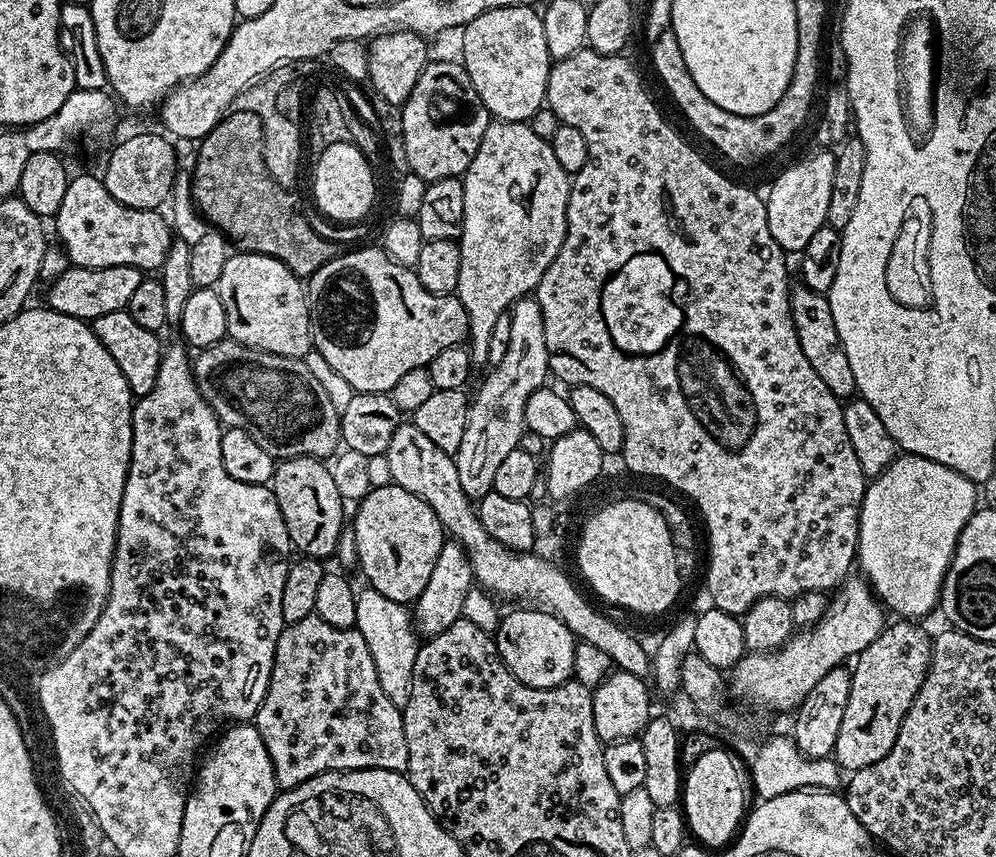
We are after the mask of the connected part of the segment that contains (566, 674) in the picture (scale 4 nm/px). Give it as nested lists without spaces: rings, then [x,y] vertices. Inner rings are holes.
[[[532,606],[521,608],[524,608],[521,612],[512,612],[508,617],[505,615],[494,633],[496,649],[500,651],[504,665],[523,684],[535,688],[553,688],[573,679],[574,650],[578,641],[572,631],[547,610],[537,610]]]

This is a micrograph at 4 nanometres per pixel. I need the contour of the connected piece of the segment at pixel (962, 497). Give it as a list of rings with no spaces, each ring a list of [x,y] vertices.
[[[907,454],[897,455],[892,464],[865,487],[864,501],[860,507],[860,537],[856,547],[858,568],[865,572],[861,573],[866,577],[869,589],[876,593],[880,603],[884,605],[889,613],[897,612],[895,615],[900,618],[920,618],[916,616],[924,616],[931,608],[935,609],[939,605],[940,587],[944,585],[944,575],[952,561],[960,531],[964,529],[966,522],[978,508],[978,503],[976,504],[976,487],[978,487],[977,481],[958,474],[958,470],[950,470],[950,466],[942,466],[942,462],[934,462],[930,458]]]

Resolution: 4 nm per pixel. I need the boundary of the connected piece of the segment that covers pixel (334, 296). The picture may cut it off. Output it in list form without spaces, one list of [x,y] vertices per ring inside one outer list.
[[[362,246],[353,247],[353,252],[345,251],[343,254],[334,257],[330,262],[326,262],[326,266],[319,268],[318,271],[316,271],[316,273],[307,281],[306,295],[308,297],[308,325],[312,331],[312,347],[315,351],[322,354],[322,358],[326,358],[326,362],[330,362],[330,366],[334,366],[334,370],[338,370],[338,374],[342,374],[342,378],[346,378],[346,382],[350,382],[353,393],[391,393],[394,382],[398,382],[398,378],[402,378],[402,374],[406,374],[406,370],[427,368],[428,363],[430,363],[435,356],[442,354],[442,350],[463,345],[465,341],[467,341],[468,319],[466,318],[466,310],[462,306],[459,296],[455,294],[439,296],[430,290],[426,290],[422,286],[422,282],[418,282],[415,271],[406,266],[402,266],[398,262],[394,262],[388,257],[388,255],[386,255],[383,247],[358,247]]]

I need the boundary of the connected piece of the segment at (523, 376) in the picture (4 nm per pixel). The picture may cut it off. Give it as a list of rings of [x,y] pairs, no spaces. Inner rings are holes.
[[[534,298],[517,300],[507,315],[510,318],[510,346],[506,346],[502,362],[491,365],[492,373],[481,382],[476,396],[474,392],[471,397],[466,434],[454,457],[462,490],[466,490],[468,499],[473,502],[480,501],[486,493],[492,491],[496,471],[510,455],[510,450],[520,446],[520,439],[526,430],[526,402],[534,390],[545,387],[547,380],[544,379],[550,376],[546,334],[538,302]]]

